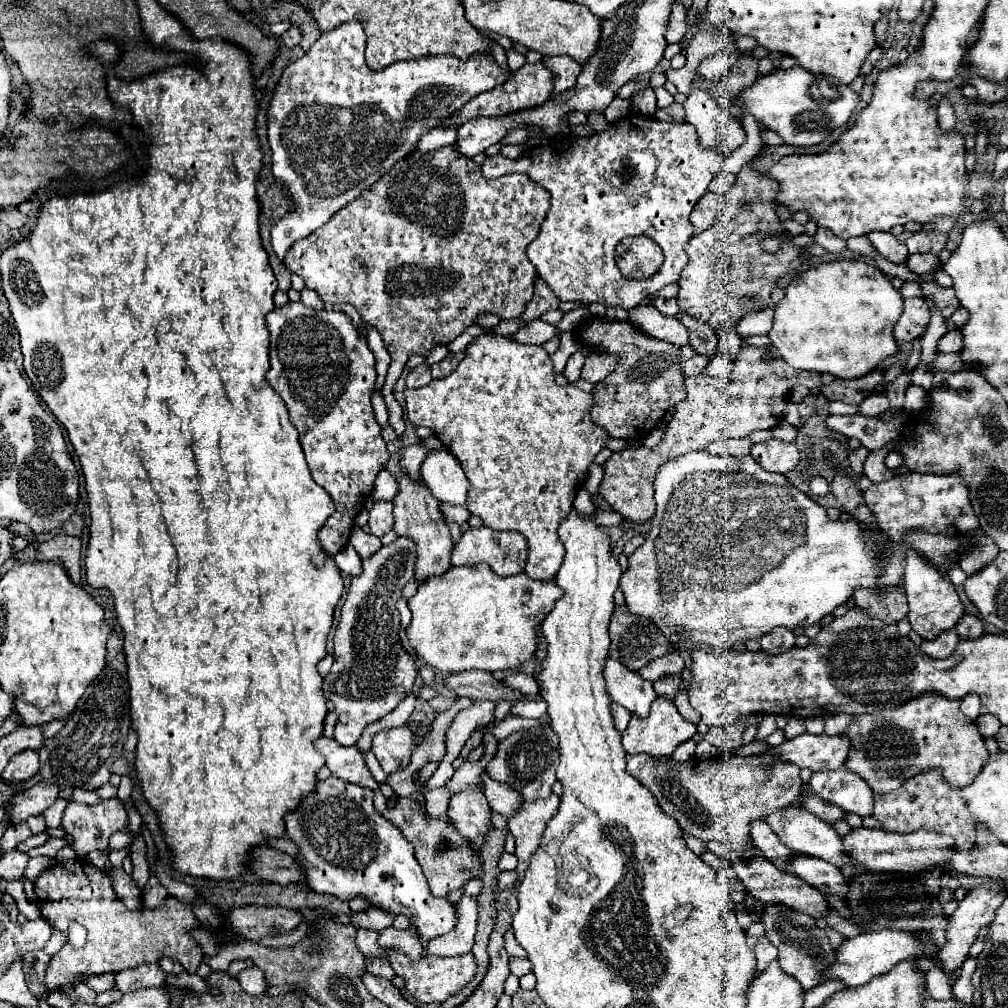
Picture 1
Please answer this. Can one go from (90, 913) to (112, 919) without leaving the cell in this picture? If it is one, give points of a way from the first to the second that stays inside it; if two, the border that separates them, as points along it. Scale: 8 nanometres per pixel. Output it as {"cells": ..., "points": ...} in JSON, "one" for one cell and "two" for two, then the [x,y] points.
{"cells":"one","points":[[101,909]]}

